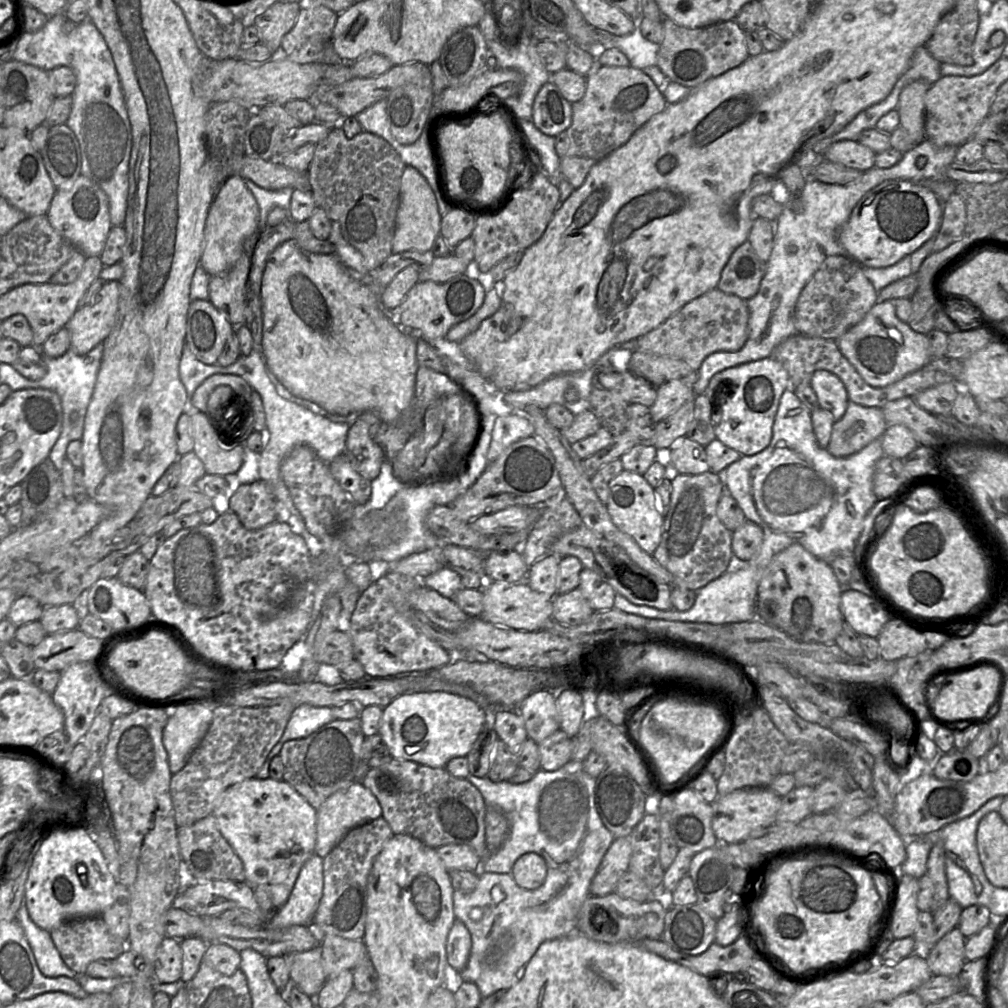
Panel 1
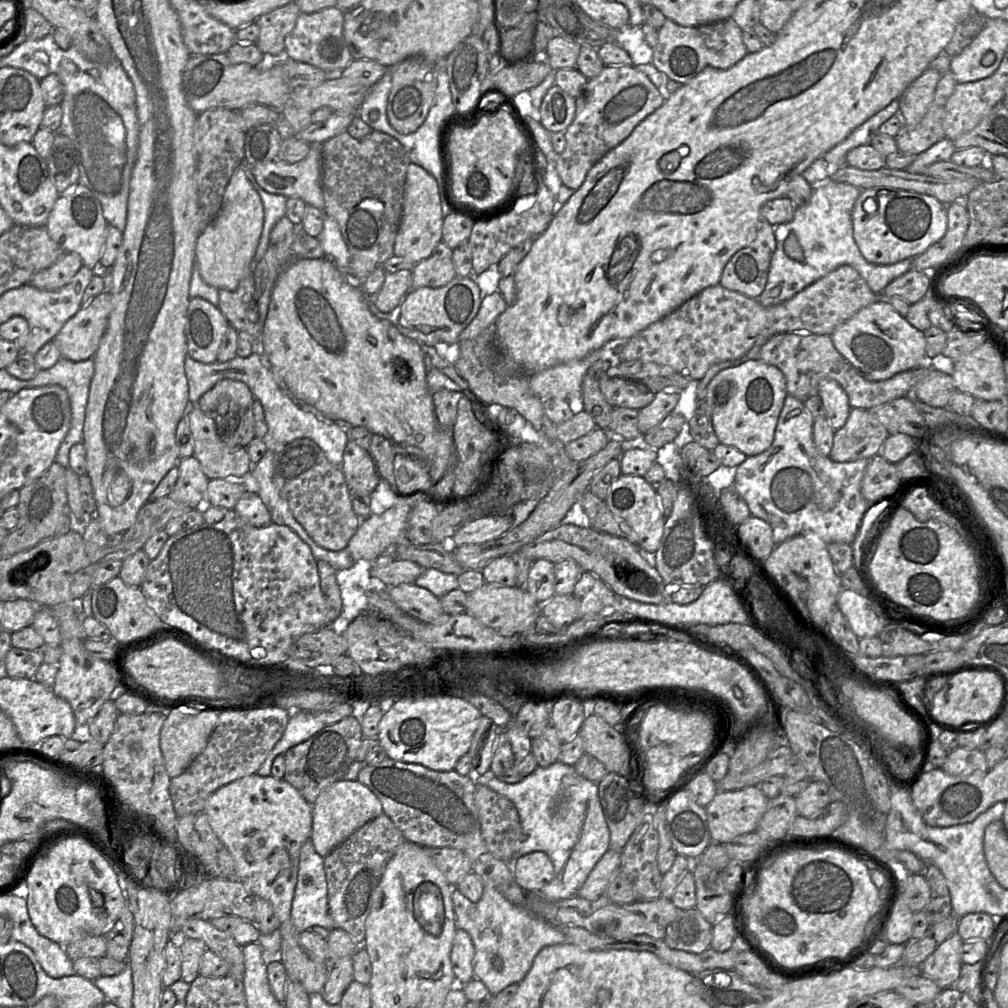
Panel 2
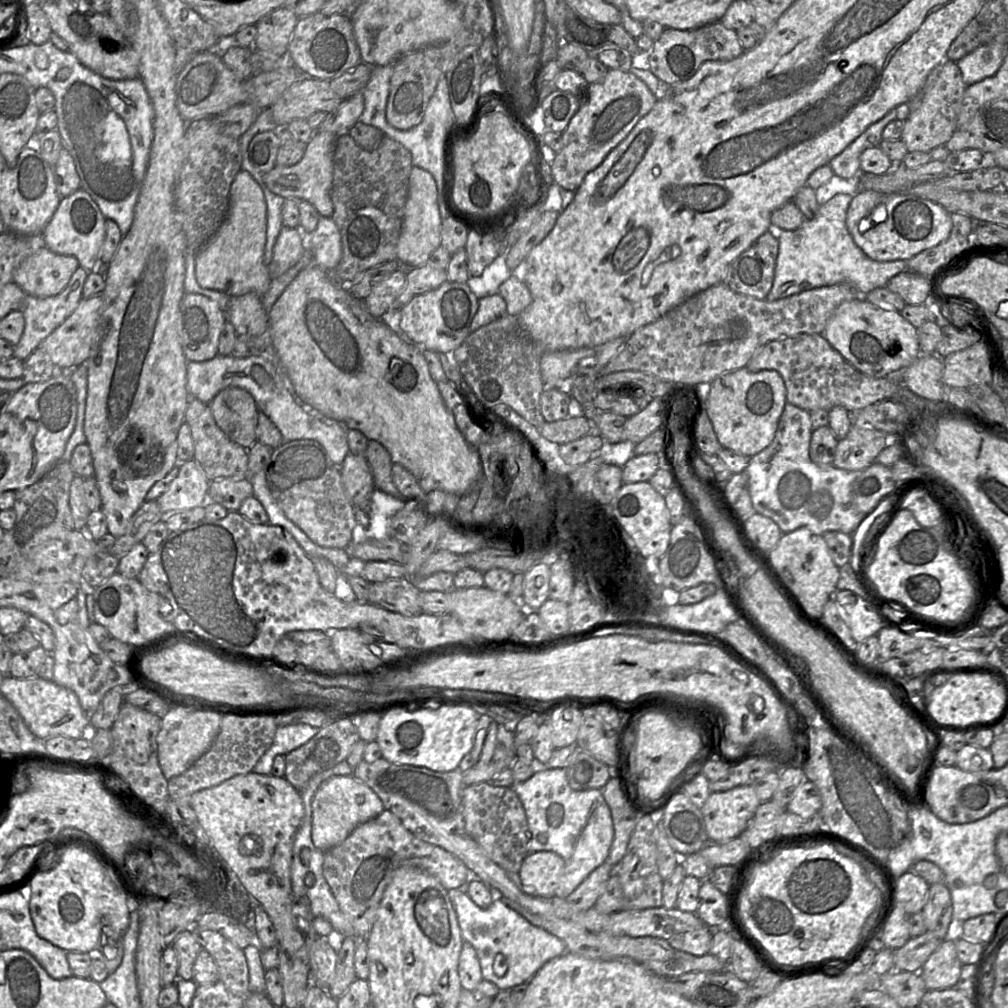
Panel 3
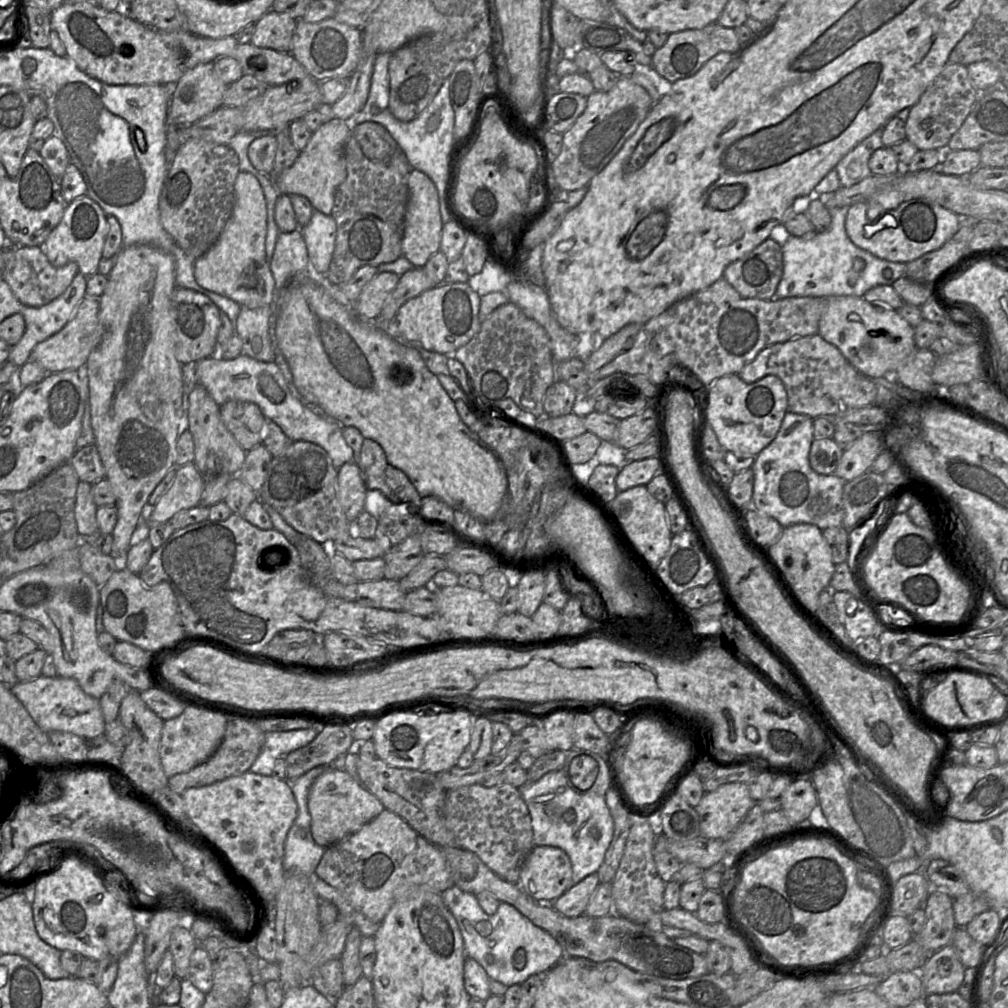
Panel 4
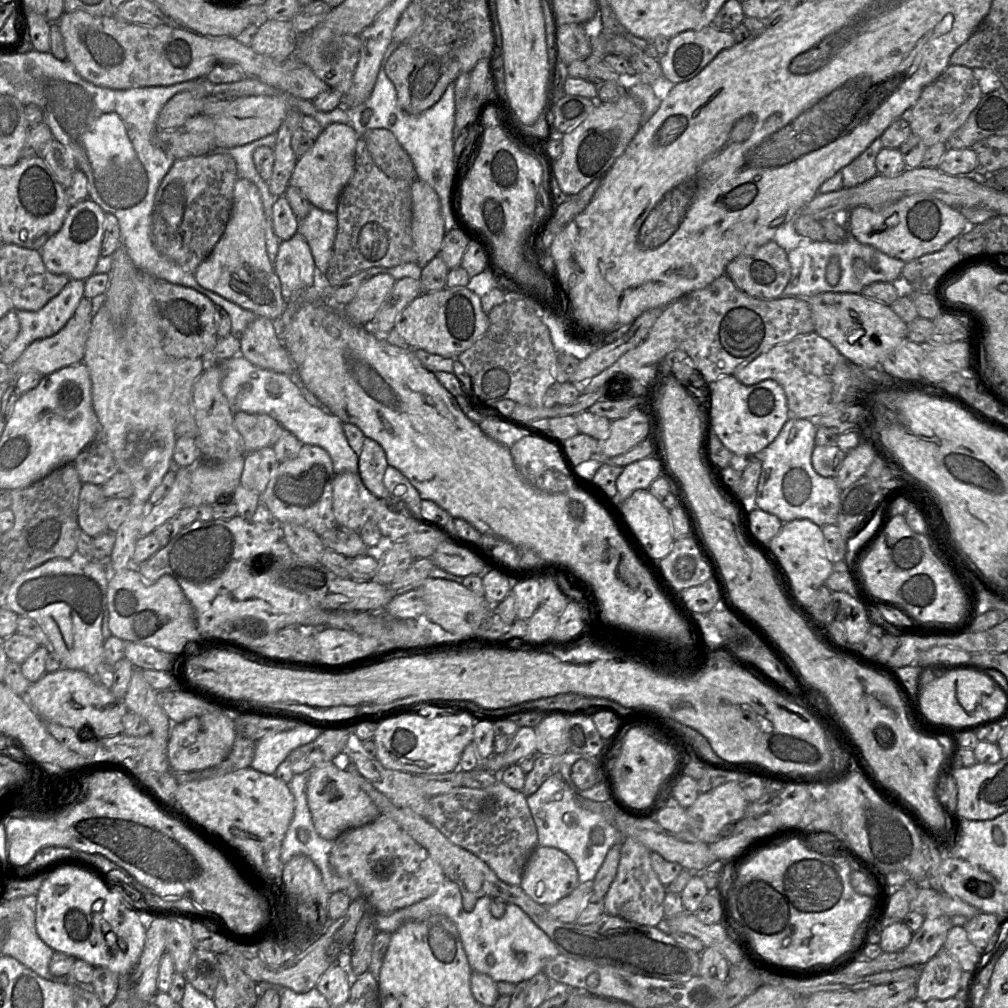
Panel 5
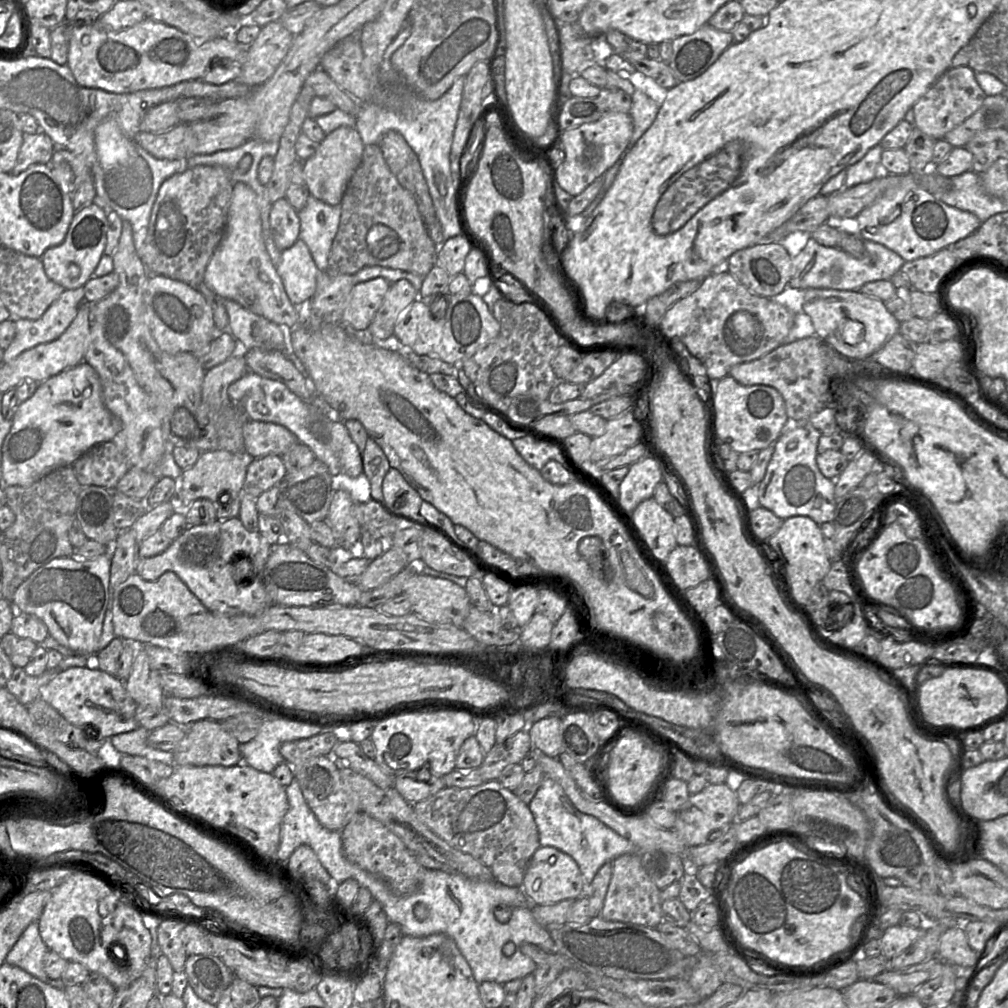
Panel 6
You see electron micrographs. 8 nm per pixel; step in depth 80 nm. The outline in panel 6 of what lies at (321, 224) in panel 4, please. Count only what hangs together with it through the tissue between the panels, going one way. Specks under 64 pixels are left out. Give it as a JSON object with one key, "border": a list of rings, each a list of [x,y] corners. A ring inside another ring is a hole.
{"border":[[[309,195],[306,206],[298,212],[299,239],[308,247],[318,271],[325,271],[333,240],[338,231],[340,205],[331,206]]]}

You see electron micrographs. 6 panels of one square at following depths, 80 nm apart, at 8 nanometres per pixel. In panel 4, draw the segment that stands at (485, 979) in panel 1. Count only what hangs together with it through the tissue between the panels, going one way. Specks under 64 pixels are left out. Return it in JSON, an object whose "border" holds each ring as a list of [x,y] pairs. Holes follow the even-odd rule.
{"border":[[[562,770],[552,771],[532,784],[518,788],[531,817],[534,846],[551,846],[563,850],[572,865],[572,885],[596,873],[614,836],[614,823],[605,797],[579,794],[567,783]],[[455,885],[443,891],[441,897],[457,921],[463,937],[466,957],[476,960],[491,979],[499,981],[507,987],[513,984],[522,984],[531,975],[544,975],[564,957],[563,948],[548,932],[533,924],[508,903],[500,902],[497,912],[488,915],[481,908],[476,895],[464,892]]]}

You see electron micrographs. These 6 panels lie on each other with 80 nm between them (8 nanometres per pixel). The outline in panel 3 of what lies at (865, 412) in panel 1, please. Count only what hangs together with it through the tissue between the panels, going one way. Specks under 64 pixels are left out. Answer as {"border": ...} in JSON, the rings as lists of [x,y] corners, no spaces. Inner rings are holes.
{"border":[[[853,425],[846,437],[838,441],[833,465],[847,471],[863,471],[889,442],[890,436],[883,431]]]}

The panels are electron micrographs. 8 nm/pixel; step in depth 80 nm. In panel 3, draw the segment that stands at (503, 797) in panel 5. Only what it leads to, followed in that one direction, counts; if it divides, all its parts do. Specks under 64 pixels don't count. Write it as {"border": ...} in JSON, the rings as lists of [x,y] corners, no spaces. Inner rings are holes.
{"border":[[[490,782],[464,786],[462,804],[465,827],[473,839],[501,868],[518,873],[531,838],[525,809],[511,787],[495,787]]]}

